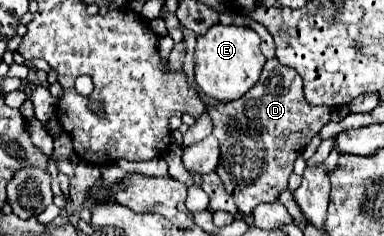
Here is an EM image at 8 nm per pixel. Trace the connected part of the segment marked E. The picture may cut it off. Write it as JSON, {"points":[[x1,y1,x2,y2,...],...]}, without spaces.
{"points":[[211,26,203,36,197,36,195,46,195,82,199,88,219,100,231,102,241,98,257,80,265,64,265,56,259,50,259,36,247,26]]}

